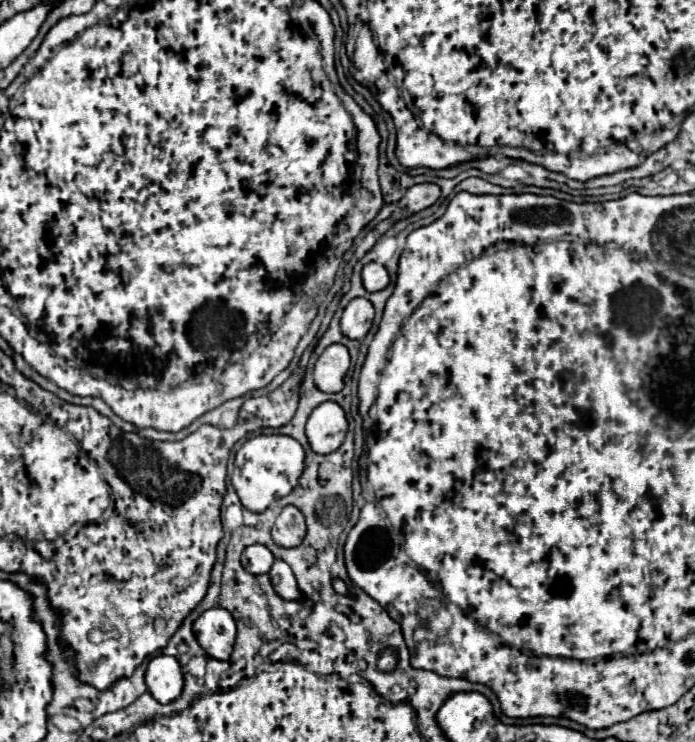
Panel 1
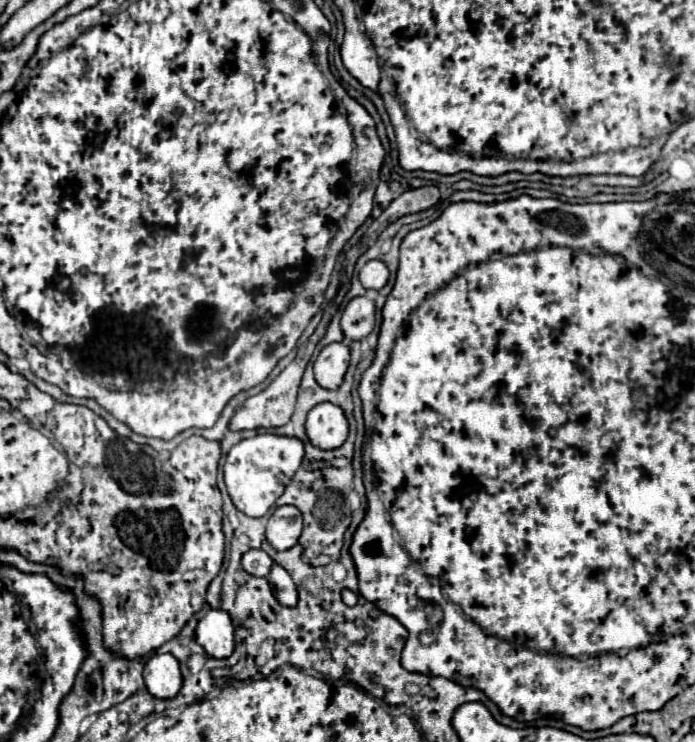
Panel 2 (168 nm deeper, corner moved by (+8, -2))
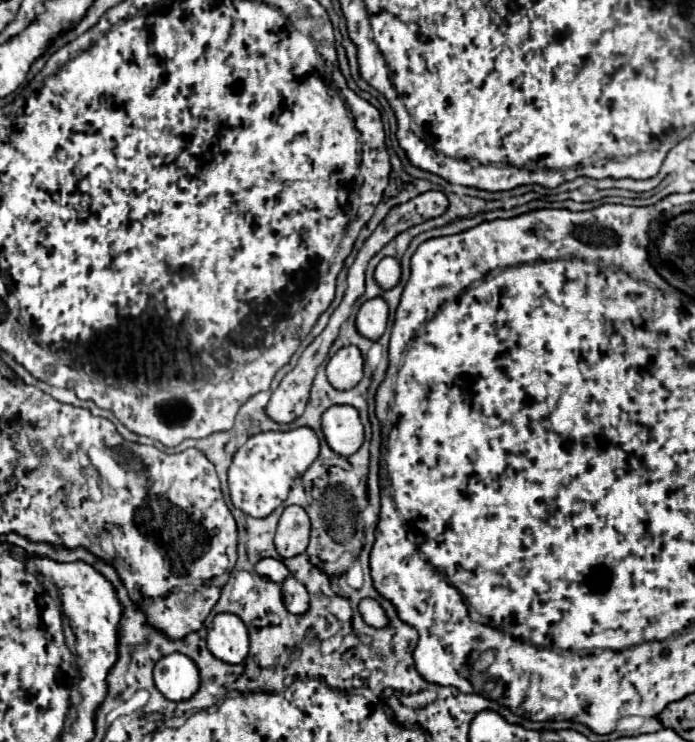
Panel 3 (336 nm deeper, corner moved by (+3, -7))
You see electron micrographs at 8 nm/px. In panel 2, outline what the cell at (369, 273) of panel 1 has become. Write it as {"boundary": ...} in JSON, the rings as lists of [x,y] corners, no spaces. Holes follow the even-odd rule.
{"boundary":[[[370,260],[360,270],[360,282],[368,290],[380,290],[388,282],[388,266],[382,260]]]}

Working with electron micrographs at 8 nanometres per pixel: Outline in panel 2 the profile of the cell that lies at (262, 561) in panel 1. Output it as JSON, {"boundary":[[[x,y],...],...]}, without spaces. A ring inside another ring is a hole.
{"boundary":[[[248,550],[242,556],[242,566],[252,576],[268,576],[274,560],[264,550]]]}

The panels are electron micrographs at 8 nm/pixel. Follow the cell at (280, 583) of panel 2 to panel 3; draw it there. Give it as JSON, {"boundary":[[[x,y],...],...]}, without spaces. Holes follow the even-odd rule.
{"boundary":[[[289,575],[289,579],[285,579],[285,583],[281,583],[283,589],[283,601],[289,613],[301,615],[307,611],[309,607],[309,595],[303,583],[299,583],[293,575]]]}

